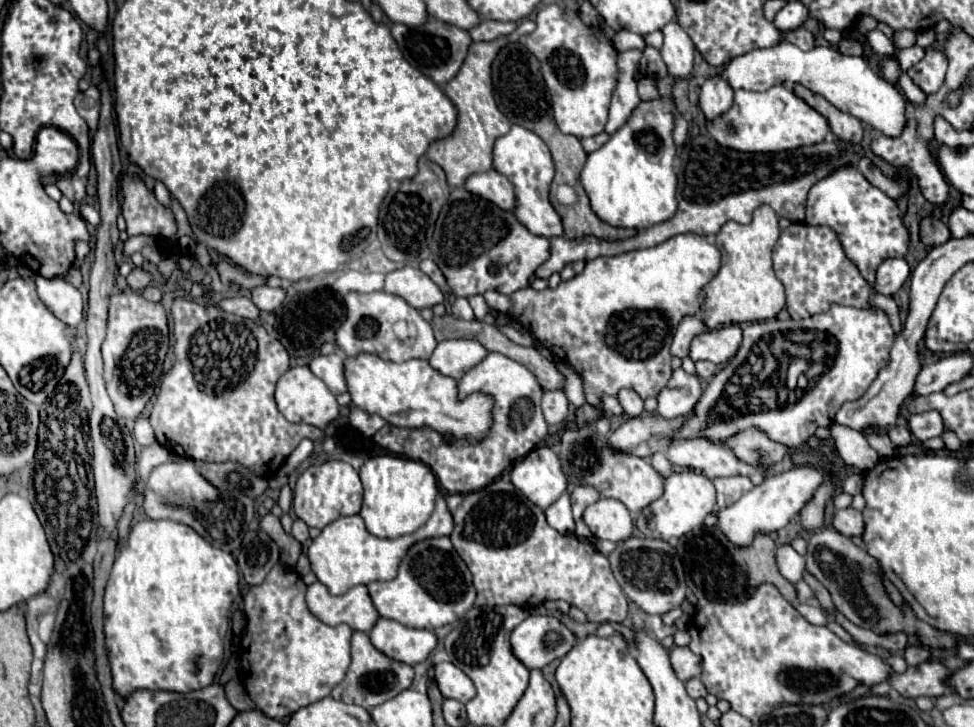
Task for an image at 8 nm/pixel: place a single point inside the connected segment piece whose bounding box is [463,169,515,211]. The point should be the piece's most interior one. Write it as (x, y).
(490, 185)

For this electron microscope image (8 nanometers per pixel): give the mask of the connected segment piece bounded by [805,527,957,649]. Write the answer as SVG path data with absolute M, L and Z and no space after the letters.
M823 527L819 531L813 531L809 541L807 541L807 569L829 589L831 597L833 597L833 605L837 607L837 611L841 611L851 623L871 629L875 633L917 633L921 637L921 643L931 647L931 649L953 649L957 637L945 631L937 631L933 627L929 627L927 623L921 623L913 611L909 609L909 605L905 605L903 609L897 609L891 599L887 597L881 577L879 577L879 565L877 561L861 547L853 545L853 541L845 535L841 535L835 529Z

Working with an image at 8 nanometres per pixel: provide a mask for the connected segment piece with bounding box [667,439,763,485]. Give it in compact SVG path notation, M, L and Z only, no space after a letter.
M705 439L675 441L667 449L667 459L673 467L689 467L705 473L709 479L747 475L755 485L763 481L761 469L739 461L727 447Z

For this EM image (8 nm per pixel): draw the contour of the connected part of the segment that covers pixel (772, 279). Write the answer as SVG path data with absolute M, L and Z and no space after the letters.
M767 205L755 209L753 221L749 225L727 221L721 227L715 241L715 245L721 251L721 269L699 293L701 307L707 313L703 321L709 329L729 323L773 319L783 309L785 289L783 283L775 277L771 263L771 253L777 239L779 239L779 219L775 211Z

